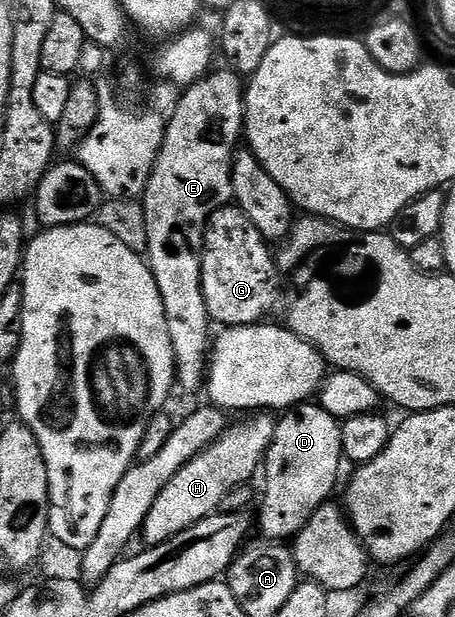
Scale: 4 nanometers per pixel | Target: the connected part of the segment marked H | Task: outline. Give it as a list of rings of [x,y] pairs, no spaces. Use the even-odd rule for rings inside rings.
[[[271,415],[256,417],[259,417],[256,421],[232,424],[206,451],[197,454],[189,463],[185,463],[185,467],[181,467],[181,471],[177,471],[177,475],[173,475],[143,520],[141,537],[147,540],[148,546],[165,543],[181,531],[193,527],[193,523],[211,516],[222,506],[230,492],[246,486],[258,469],[260,472],[267,449],[275,439],[277,421]]]

